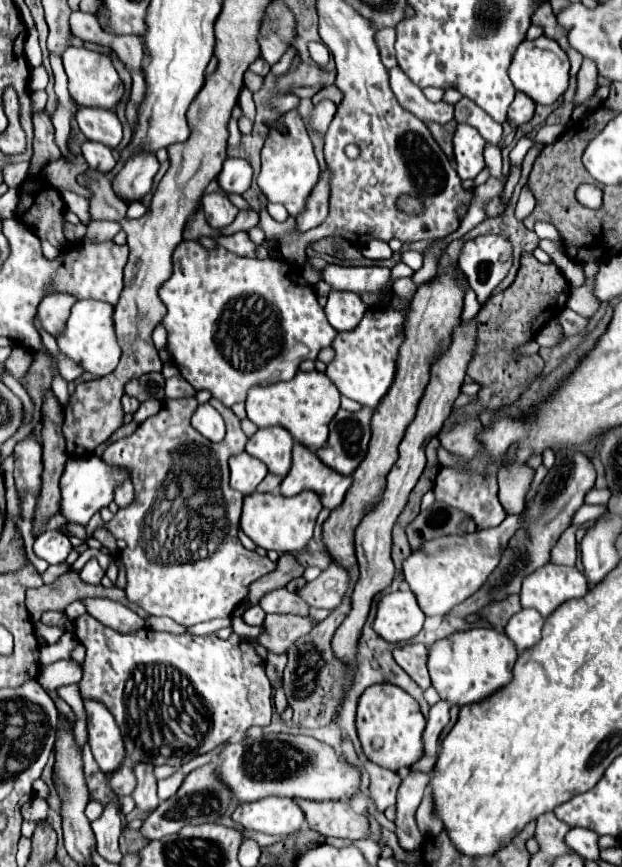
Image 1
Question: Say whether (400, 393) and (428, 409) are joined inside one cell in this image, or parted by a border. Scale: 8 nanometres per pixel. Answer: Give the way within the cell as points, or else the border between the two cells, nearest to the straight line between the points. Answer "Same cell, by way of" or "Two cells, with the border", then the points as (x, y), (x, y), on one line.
Two cells, with the border (398, 455), (398, 447), (402, 442), (404, 433), (408, 425), (414, 420), (419, 402), (422, 400), (424, 391), (430, 382), (432, 365), (442, 354)

